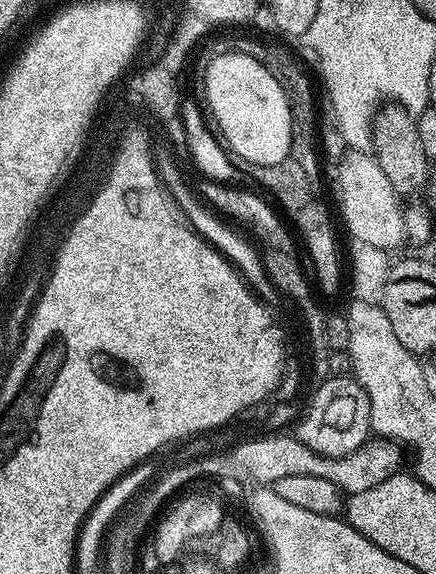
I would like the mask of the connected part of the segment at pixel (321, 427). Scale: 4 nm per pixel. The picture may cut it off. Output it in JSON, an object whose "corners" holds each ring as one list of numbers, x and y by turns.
{"corners":[[333,376,312,396,308,413,294,429,297,440,302,441,310,450,323,456,346,456,357,452,369,439,372,432,370,418,370,398,366,390,352,376]]}

